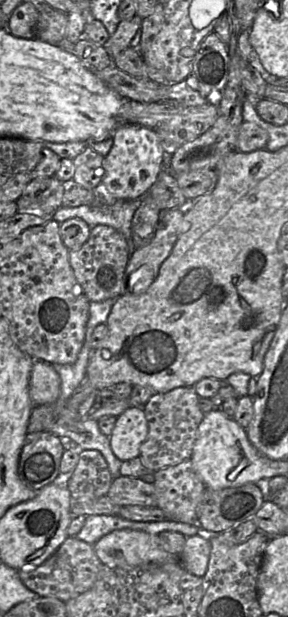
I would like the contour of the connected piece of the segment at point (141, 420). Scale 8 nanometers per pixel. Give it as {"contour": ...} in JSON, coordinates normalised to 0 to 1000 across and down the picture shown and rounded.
{"contour":[[[451,658],[403,676],[378,707],[382,726],[417,747],[476,742],[514,702],[497,658]]]}

